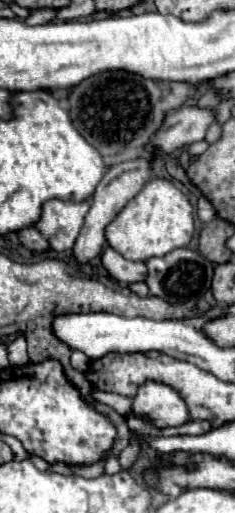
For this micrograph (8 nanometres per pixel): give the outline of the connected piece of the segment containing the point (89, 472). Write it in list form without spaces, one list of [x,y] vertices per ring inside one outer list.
[[[103,460],[89,464],[89,466],[71,466],[71,470],[83,478],[97,478],[103,474]]]

